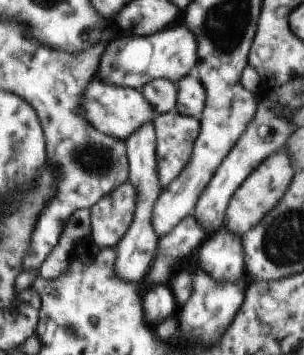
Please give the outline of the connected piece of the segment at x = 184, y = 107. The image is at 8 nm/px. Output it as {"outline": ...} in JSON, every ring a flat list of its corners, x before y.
{"outline":[[195,73,188,74,177,83,178,96,175,107,176,112,182,115,201,118,207,95,199,78,192,78]]}

